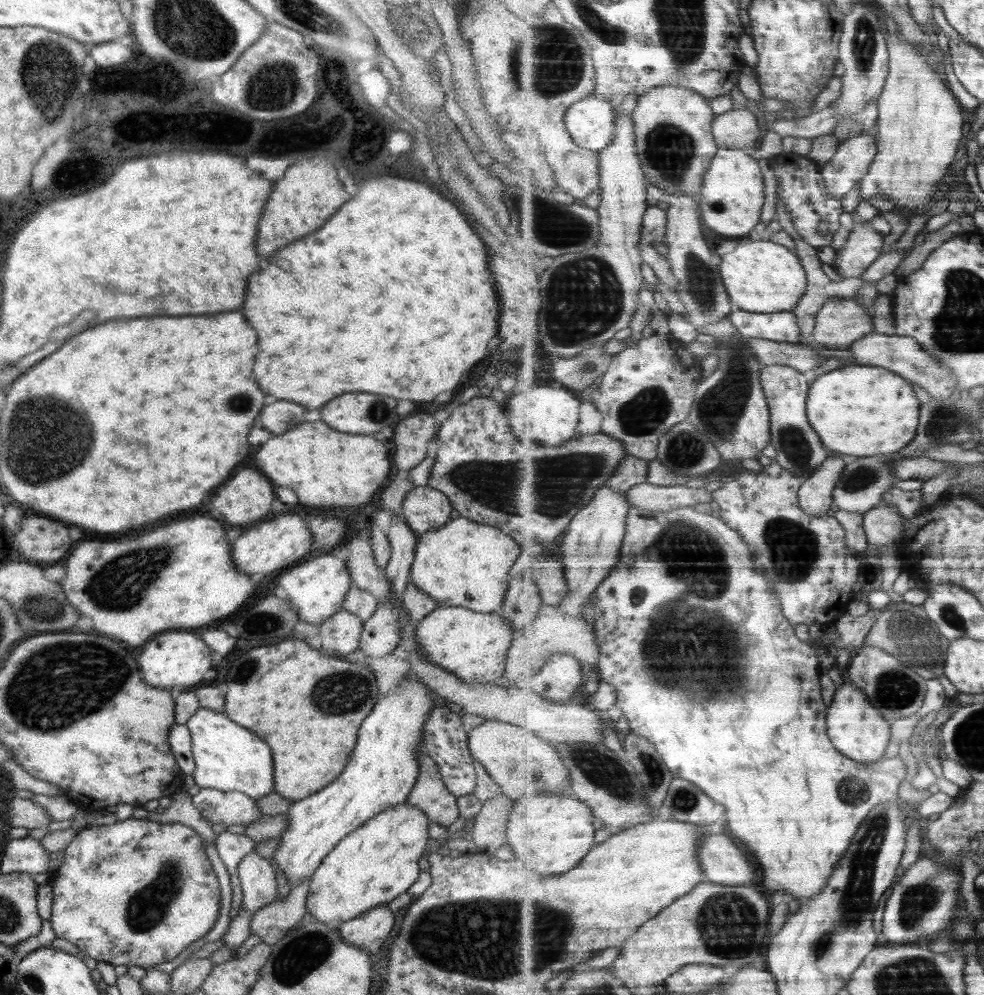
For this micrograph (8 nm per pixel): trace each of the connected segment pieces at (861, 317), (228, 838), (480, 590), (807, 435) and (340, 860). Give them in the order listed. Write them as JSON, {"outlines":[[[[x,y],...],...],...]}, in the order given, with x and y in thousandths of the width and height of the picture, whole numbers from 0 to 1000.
{"outlines":[[[[871,298],[843,301],[830,318],[825,342],[849,350],[864,350],[889,335],[888,315]]],[[[227,835],[221,838],[218,844],[223,861],[234,878],[234,889],[237,894],[234,928],[238,926],[240,920],[244,917],[244,912],[247,910],[246,890],[241,875],[242,869],[251,858],[258,856],[259,849],[259,846],[249,838],[240,838],[234,835]]],[[[468,519],[457,522],[446,532],[425,539],[416,581],[429,595],[445,605],[446,609],[468,609],[481,615],[503,616],[507,615],[510,609],[518,585],[516,576],[528,559],[526,555],[528,553],[524,544],[507,531]]],[[[802,366],[776,368],[774,383],[777,395],[784,407],[785,442],[790,451],[789,462],[817,482],[825,480],[841,459],[845,452],[837,448],[833,435],[825,429],[820,411],[826,382],[820,376]]],[[[414,806],[397,810],[383,818],[380,822],[370,826],[366,832],[359,834],[346,844],[327,864],[325,870],[316,880],[314,898],[311,906],[312,917],[323,927],[345,931],[349,927],[358,925],[377,913],[396,908],[402,902],[413,897],[427,880],[425,864],[434,858],[436,828],[438,824],[422,810]]]]}

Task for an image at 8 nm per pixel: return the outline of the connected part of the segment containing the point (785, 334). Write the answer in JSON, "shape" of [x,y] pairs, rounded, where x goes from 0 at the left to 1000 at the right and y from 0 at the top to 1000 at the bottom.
{"shape":[[[748,312],[740,320],[758,340],[775,340],[791,344],[811,345],[816,342],[816,329],[807,313],[767,315]]]}

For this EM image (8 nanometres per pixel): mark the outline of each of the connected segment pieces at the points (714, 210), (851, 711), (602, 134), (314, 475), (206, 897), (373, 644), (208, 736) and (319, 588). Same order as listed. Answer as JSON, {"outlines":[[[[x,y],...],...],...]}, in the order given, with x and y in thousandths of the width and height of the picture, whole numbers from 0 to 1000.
{"outlines":[[[[733,150],[724,162],[715,184],[711,200],[712,219],[722,230],[740,237],[756,237],[766,233],[774,221],[778,185],[772,163],[763,157],[763,152]]],[[[858,687],[855,689],[842,711],[842,738],[845,739],[846,746],[849,746],[850,753],[860,758],[862,761],[869,763],[873,766],[888,767],[899,764],[902,757],[902,751],[905,749],[907,744],[907,726],[903,725],[896,717],[896,715],[889,708],[884,706],[882,697],[878,696],[877,691],[872,690],[870,687]]],[[[606,94],[581,107],[575,116],[577,131],[585,145],[608,154],[624,144],[626,120],[625,105]]],[[[327,422],[323,424],[307,424],[301,430],[289,434],[287,438],[278,438],[272,444],[264,448],[264,452],[258,456],[260,468],[266,472],[268,478],[272,478],[278,486],[297,490],[307,507],[317,509],[364,509],[378,503],[378,498],[392,488],[398,474],[396,464],[396,448],[390,448],[388,444],[368,438],[368,436],[348,436],[343,432],[337,432]]],[[[132,821],[116,828],[86,831],[78,836],[73,846],[64,854],[65,866],[61,868],[52,884],[55,904],[52,911],[51,929],[59,943],[67,943],[79,951],[84,958],[102,967],[116,971],[144,971],[149,975],[158,972],[174,972],[181,963],[186,962],[195,952],[201,950],[209,941],[222,923],[225,896],[215,867],[209,855],[207,843],[194,831],[185,827],[163,827],[161,824],[138,823]]],[[[385,604],[384,613],[369,627],[366,651],[373,660],[390,660],[407,648],[404,613],[392,604]]],[[[205,711],[197,716],[188,729],[194,736],[198,788],[227,795],[244,795],[260,804],[278,795],[276,756],[268,744],[236,726],[229,717]]],[[[337,557],[311,560],[306,565],[285,579],[283,592],[303,613],[305,624],[326,629],[337,618],[348,614],[348,604],[360,587],[357,585],[353,565]]]]}

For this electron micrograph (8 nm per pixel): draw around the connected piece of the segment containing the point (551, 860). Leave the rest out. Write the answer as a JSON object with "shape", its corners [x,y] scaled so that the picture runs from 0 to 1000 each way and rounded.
{"shape":[[[551,797],[543,801],[535,799],[523,804],[519,812],[515,828],[515,846],[523,856],[523,862],[528,864],[528,868],[543,868],[546,876],[555,880],[575,878],[583,874],[607,849],[606,823],[602,810],[590,802],[581,802],[569,797]]]}

